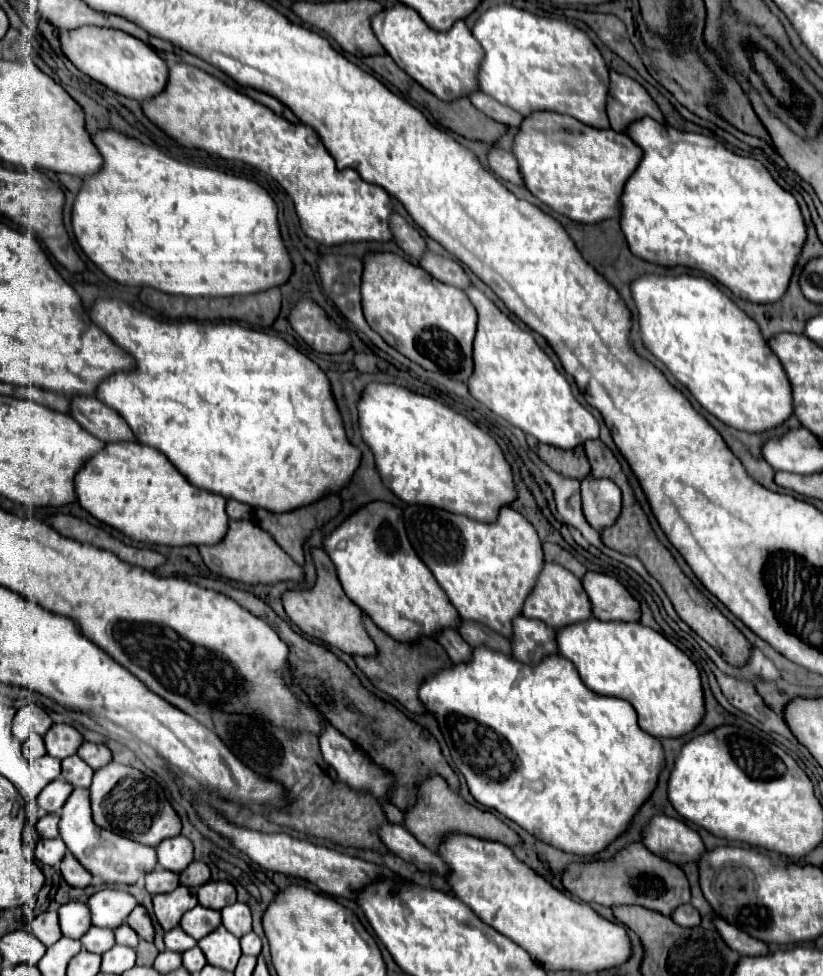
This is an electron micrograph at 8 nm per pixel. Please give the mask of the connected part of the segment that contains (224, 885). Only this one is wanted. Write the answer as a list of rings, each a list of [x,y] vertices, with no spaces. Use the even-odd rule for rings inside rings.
[[[211,880],[197,890],[197,896],[199,896],[201,906],[211,908],[211,910],[221,910],[235,902],[235,888],[233,884],[225,880],[219,880],[219,882]]]

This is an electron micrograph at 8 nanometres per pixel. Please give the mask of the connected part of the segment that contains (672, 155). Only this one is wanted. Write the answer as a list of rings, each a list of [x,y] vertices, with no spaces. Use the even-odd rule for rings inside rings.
[[[653,118],[637,120],[627,134],[645,152],[621,196],[621,228],[631,252],[663,268],[685,266],[705,272],[737,298],[757,304],[779,302],[789,288],[795,264],[807,240],[805,220],[795,196],[781,188],[759,160],[737,156],[723,148],[721,142],[717,148],[717,140],[713,138],[663,126]]]

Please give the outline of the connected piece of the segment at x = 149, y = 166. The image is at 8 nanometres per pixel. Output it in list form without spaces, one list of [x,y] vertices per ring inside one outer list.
[[[107,130],[93,136],[95,146],[99,148],[105,166],[99,174],[83,178],[83,186],[77,194],[77,200],[73,204],[73,232],[81,246],[81,250],[89,256],[89,260],[111,280],[127,286],[151,286],[155,290],[161,290],[165,294],[183,294],[183,296],[207,296],[207,298],[223,298],[223,296],[247,296],[261,290],[269,290],[275,286],[283,286],[289,276],[293,274],[293,262],[285,248],[285,242],[281,238],[279,230],[279,218],[277,218],[277,206],[269,192],[249,178],[236,176],[206,166],[191,166],[183,161],[176,160],[164,153],[157,146],[145,146],[139,140],[133,140],[129,136],[123,136],[119,132]]]

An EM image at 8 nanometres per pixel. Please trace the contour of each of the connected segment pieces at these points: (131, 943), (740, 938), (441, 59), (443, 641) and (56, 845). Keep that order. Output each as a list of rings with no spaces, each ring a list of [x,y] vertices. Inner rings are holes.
[[[123,924],[123,926],[115,928],[115,940],[117,940],[117,944],[129,946],[129,948],[137,948],[139,936],[137,936],[137,932],[129,924]]]
[[[719,918],[719,920],[715,920],[715,926],[717,926],[719,934],[723,936],[723,940],[727,942],[727,946],[731,946],[741,956],[763,956],[763,954],[769,954],[769,946],[765,946],[765,942],[759,942],[759,940],[751,938],[749,934],[745,934],[743,930],[731,926],[729,922]]]
[[[397,4],[373,16],[373,32],[397,66],[439,100],[453,102],[479,90],[475,88],[475,68],[483,58],[483,48],[475,44],[475,36],[471,36],[471,30],[463,20],[455,22],[449,32],[437,32],[429,28],[413,8]]]
[[[445,630],[445,632],[441,632],[439,634],[439,644],[447,650],[447,654],[451,656],[451,660],[455,662],[455,664],[463,664],[463,662],[469,662],[471,660],[471,652],[473,652],[473,648],[453,630]]]
[[[53,838],[53,840],[39,840],[37,844],[37,850],[35,850],[35,856],[41,864],[47,864],[47,866],[59,866],[59,862],[63,860],[67,848],[63,844],[61,838]]]

